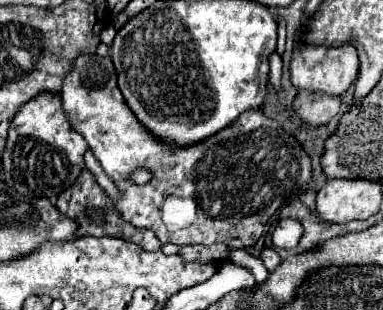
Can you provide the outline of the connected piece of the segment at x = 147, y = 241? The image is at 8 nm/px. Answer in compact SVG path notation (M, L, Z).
M85 169L81 175L79 175L79 179L69 187L69 189L65 189L61 195L59 195L59 201L57 201L57 209L63 213L63 215L67 215L67 217L71 217L71 219L75 219L77 223L79 223L79 233L81 235L93 235L93 237L105 237L105 235L113 235L113 237L121 237L121 239L125 239L125 241L131 241L131 243L137 243L137 245L141 245L143 249L147 249L147 251L159 251L161 249L161 241L151 233L151 231L147 231L147 229L137 229L137 227L133 227L133 225L129 225L129 223L125 223L123 219L121 219L121 215L117 213L117 209L115 209L115 205L113 205L113 201L107 197L107 193L95 183L95 177Z

